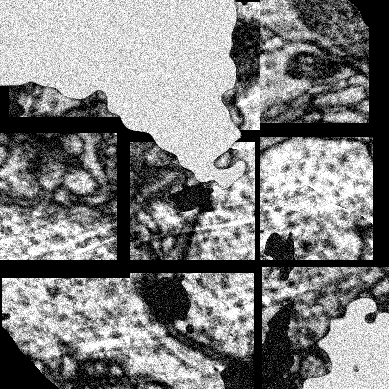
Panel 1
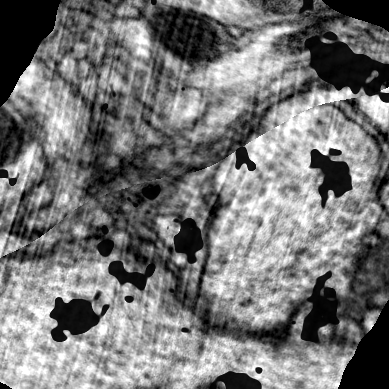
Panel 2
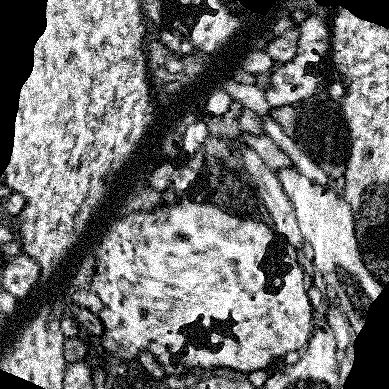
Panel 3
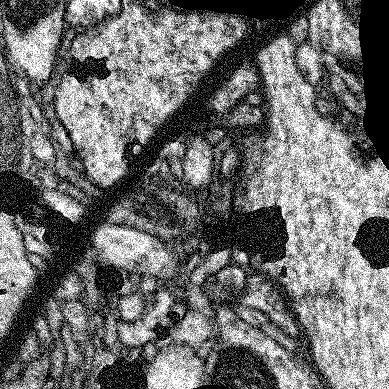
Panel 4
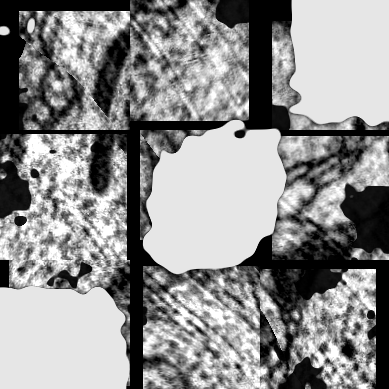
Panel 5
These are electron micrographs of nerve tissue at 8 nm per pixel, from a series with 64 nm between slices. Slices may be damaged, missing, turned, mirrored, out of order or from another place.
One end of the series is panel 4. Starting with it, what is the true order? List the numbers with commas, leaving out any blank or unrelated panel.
4, 1, 2, 3, 5

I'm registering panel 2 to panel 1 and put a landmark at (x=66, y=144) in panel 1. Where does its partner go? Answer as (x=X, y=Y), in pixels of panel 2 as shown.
(x=104, y=164)

